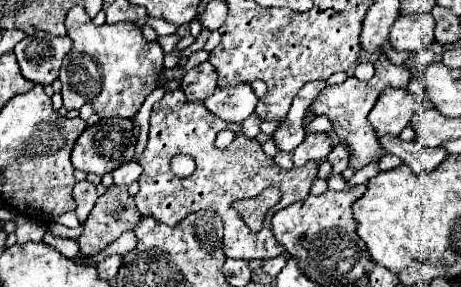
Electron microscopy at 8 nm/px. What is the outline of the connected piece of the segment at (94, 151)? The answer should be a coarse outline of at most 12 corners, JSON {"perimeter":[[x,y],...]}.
{"perimeter":[[101,119],[75,141],[71,161],[85,173],[129,163],[131,119]]}

